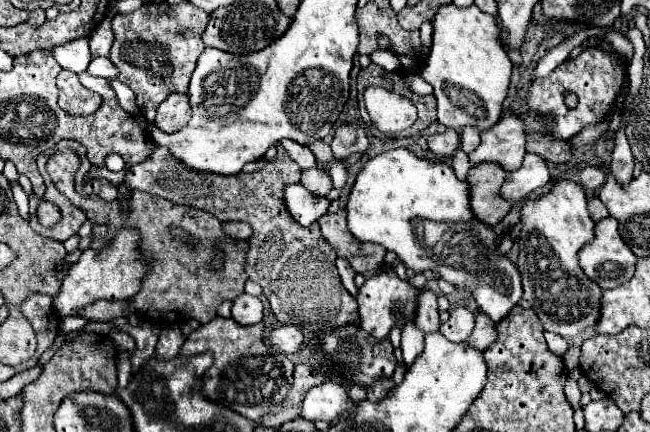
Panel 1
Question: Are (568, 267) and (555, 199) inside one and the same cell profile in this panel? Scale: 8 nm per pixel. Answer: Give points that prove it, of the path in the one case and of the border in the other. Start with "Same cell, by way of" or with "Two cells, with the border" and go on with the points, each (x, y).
Same cell, by way of (560, 233)

